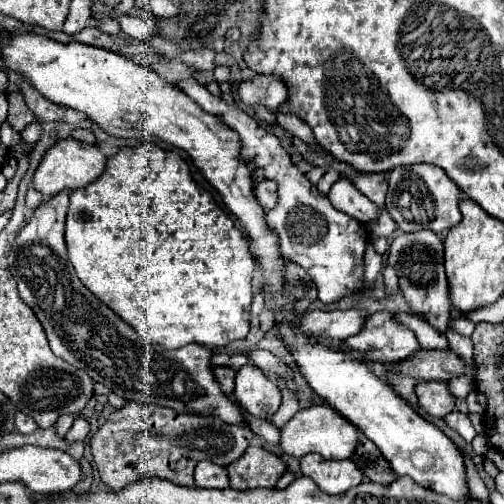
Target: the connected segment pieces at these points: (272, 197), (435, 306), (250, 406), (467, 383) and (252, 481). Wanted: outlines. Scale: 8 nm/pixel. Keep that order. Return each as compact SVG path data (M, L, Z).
M264 179L264 181L256 183L254 193L256 193L258 203L264 207L264 211L270 211L270 209L276 207L276 203L278 203L278 185L276 185L276 181Z
M432 231L404 233L390 243L388 267L394 267L400 279L400 289L410 309L422 315L432 327L446 333L450 321L450 291L444 269L444 243Z
M252 363L236 373L234 401L254 417L270 419L280 407L280 389Z
M461 375L456 377L456 379L452 379L448 382L448 387L450 391L452 391L455 397L460 399L466 399L468 394L475 388L474 381L466 377L465 375Z
M250 445L238 461L228 467L230 487L254 489L254 487L276 487L282 473L288 469L286 461L262 445Z

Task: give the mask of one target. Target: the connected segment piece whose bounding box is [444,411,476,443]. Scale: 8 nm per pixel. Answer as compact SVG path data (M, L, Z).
M452 411L452 413L446 415L444 419L446 419L448 427L452 427L454 431L458 431L458 433L466 439L466 443L470 443L470 441L476 437L476 431L474 431L468 415L464 415L464 413L460 413L460 411Z

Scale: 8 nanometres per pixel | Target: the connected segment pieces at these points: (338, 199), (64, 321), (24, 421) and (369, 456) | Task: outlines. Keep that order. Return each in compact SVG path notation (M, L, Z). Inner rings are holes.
M346 177L338 179L332 185L328 197L330 197L330 203L334 205L334 209L358 219L364 225L376 221L382 213L382 209L378 209L368 197L364 197L358 189L354 189L352 181Z
M62 191L48 203L42 203L8 253L8 269L18 281L20 297L42 323L54 355L78 369L84 369L96 383L110 387L126 401L156 403L174 411L210 413L222 421L244 425L242 409L222 393L212 375L212 353L208 349L202 345L162 349L160 345L144 341L128 323L124 323L82 285L66 253L66 209L68 191Z
M16 413L16 429L20 433L32 433L38 425L34 423L32 417L26 417L26 413Z
M358 435L358 445L356 451L352 455L352 461L360 467L360 471L374 483L382 483L388 485L394 481L394 473L388 465L388 461L382 457L382 453L378 451L378 447L366 439L364 435Z

